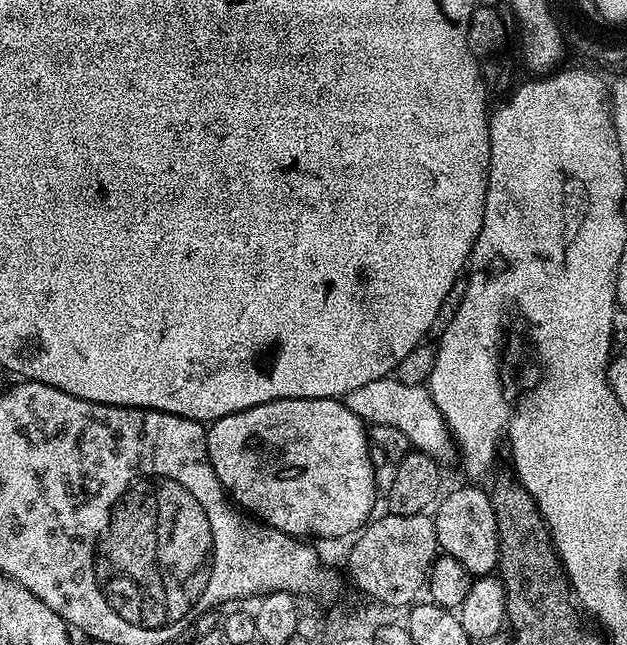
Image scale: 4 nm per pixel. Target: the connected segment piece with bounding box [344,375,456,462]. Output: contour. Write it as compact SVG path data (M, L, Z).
M387 375L348 392L344 397L344 403L352 413L358 414L361 420L369 425L397 427L406 434L409 445L415 451L427 454L432 444L436 444L436 448L440 448L440 444L448 444L444 452L433 452L431 456L440 462L448 462L455 457L456 444L453 433L425 385L403 383L395 376Z

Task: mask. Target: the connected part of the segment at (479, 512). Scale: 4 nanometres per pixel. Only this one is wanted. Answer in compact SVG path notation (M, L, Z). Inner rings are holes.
M456 488L446 496L434 508L439 551L445 556L458 558L458 562L462 562L462 566L466 566L466 570L471 572L473 577L495 573L500 554L500 535L491 495L485 489L483 492L480 488Z

